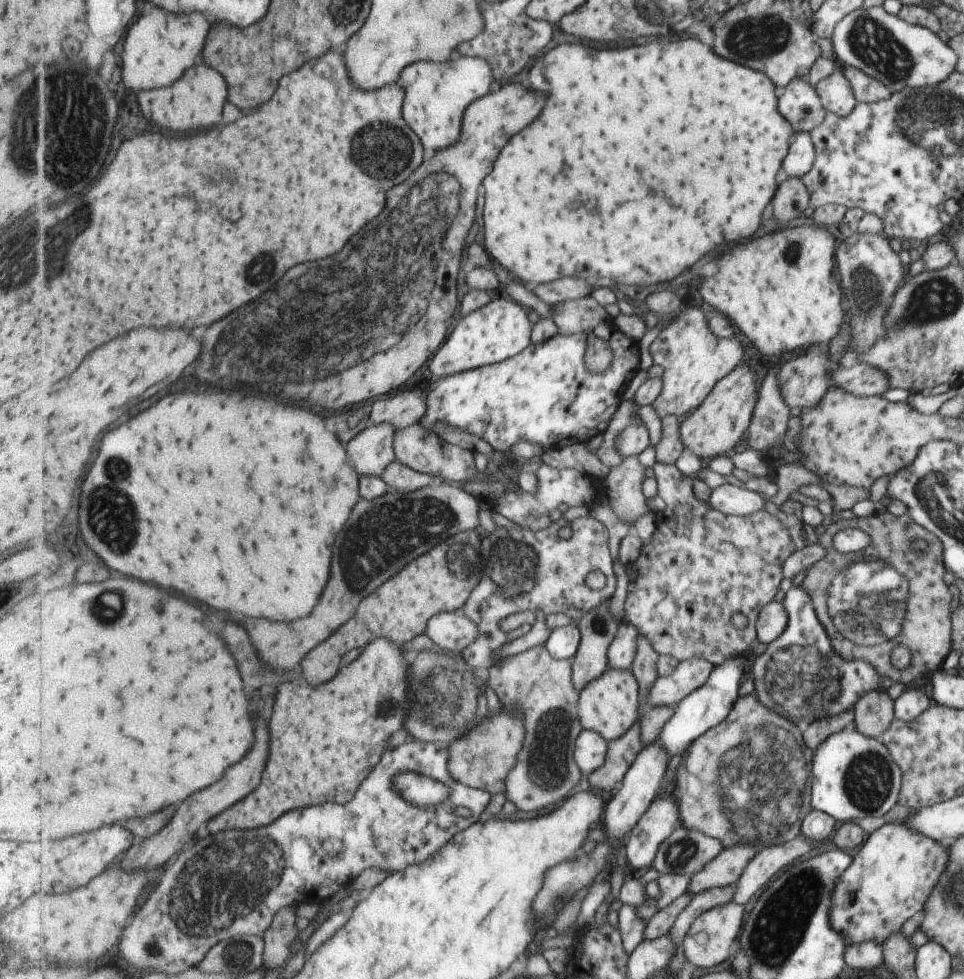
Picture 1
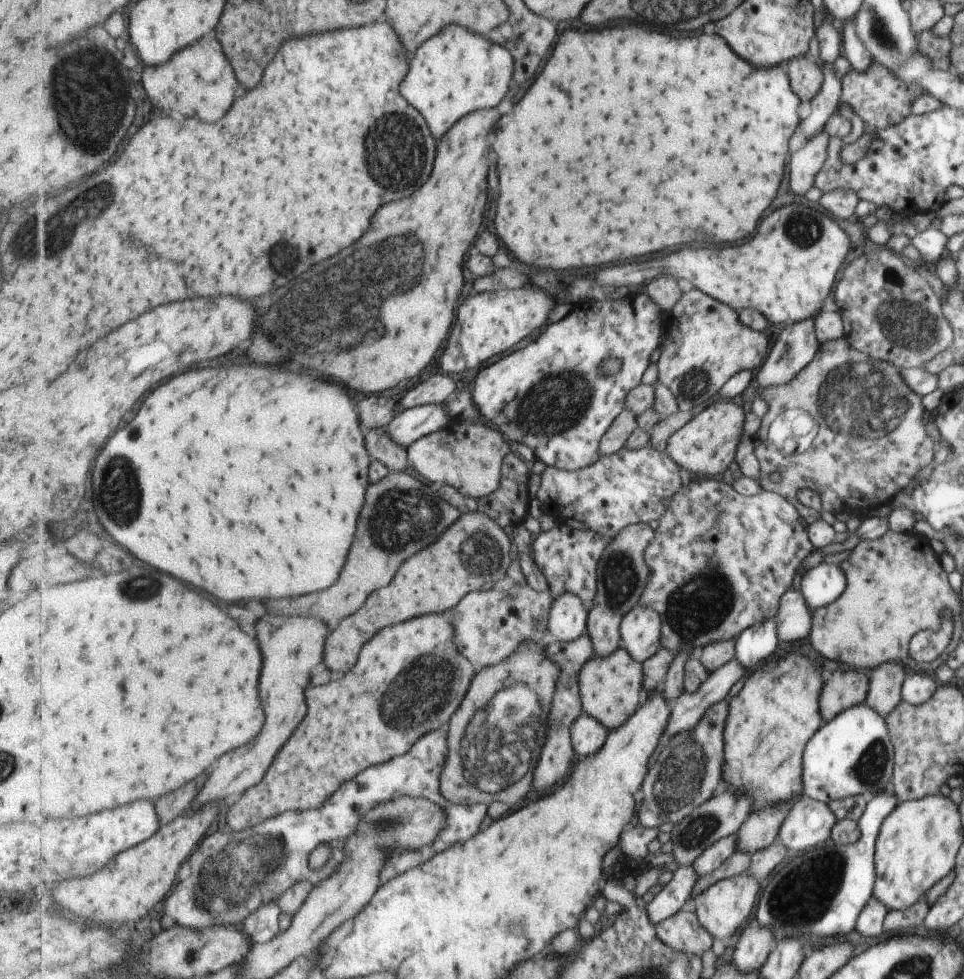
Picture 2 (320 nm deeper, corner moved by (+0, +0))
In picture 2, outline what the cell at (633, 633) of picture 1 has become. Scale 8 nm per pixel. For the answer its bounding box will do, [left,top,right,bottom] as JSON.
[622,605,661,663]

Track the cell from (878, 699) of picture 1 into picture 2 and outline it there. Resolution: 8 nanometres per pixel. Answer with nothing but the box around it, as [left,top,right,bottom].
[864,661,908,718]

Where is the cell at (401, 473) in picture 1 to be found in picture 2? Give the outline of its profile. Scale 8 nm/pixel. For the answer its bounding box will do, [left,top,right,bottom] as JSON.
[365,427,411,472]

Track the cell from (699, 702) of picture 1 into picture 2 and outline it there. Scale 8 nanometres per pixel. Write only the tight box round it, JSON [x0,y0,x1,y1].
[734,618,779,670]

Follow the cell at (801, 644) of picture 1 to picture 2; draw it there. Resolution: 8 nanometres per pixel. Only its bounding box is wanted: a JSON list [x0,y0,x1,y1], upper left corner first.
[800,561,847,612]

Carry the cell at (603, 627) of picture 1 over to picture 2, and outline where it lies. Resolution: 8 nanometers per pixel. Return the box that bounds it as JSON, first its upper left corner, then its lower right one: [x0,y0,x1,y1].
[588,523,656,656]

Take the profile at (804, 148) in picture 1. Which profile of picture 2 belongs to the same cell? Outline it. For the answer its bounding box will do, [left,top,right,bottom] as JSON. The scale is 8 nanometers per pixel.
[803,64,840,140]

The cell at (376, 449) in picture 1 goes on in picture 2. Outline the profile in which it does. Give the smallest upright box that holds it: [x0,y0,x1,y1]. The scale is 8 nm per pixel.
[387,403,453,447]

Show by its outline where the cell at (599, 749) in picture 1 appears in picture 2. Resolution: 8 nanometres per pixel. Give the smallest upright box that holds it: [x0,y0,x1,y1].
[573,712,609,758]

